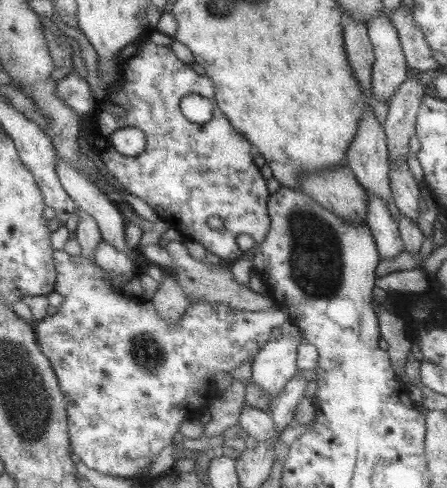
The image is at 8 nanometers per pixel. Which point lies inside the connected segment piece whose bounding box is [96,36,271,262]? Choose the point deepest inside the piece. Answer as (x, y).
(188, 172)

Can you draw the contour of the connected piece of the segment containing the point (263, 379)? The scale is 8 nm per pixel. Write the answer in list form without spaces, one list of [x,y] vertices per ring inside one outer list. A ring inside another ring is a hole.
[[[282,336],[267,342],[252,361],[251,380],[274,400],[285,384],[299,372],[297,348],[304,342],[297,336]]]

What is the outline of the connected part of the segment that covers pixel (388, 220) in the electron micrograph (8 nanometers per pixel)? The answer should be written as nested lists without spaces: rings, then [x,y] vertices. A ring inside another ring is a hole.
[[[369,194],[367,225],[372,231],[381,260],[391,261],[403,252],[403,240],[396,219],[390,214],[385,202]]]

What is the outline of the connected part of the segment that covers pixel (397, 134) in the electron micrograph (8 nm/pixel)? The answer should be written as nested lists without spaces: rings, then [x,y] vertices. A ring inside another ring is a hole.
[[[415,71],[414,76],[407,78],[391,96],[384,125],[390,164],[402,164],[410,154],[408,142],[415,135],[418,110],[424,95],[421,72]]]

